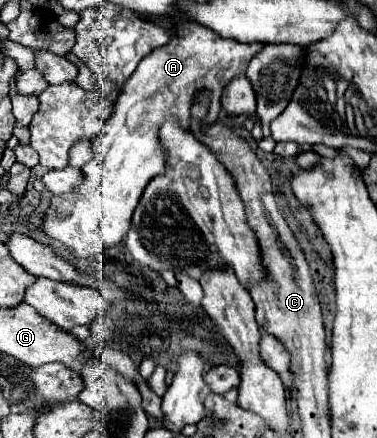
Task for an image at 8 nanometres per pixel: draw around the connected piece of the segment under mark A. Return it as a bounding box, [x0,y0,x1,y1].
[42,16,264,258]

